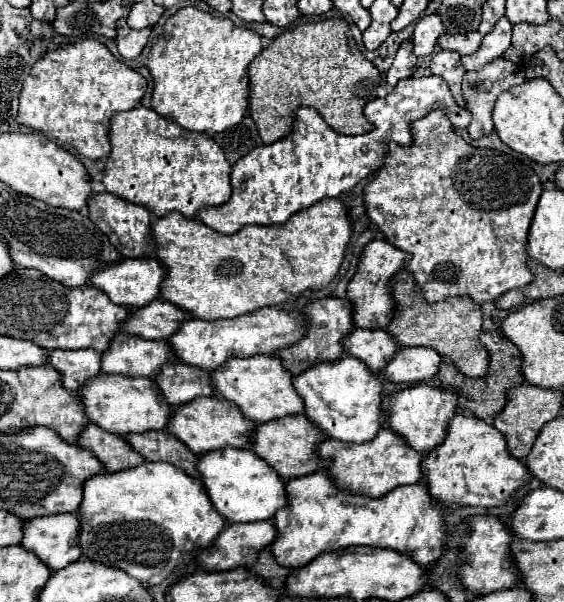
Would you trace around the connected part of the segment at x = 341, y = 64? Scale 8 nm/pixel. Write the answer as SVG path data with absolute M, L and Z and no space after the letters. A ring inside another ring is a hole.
M330 18L314 24L300 24L272 40L248 66L248 78L252 82L252 116L264 144L272 144L290 132L296 108L312 106L320 112L324 122L338 134L364 134L372 126L364 118L364 106L376 98L376 86L380 82L380 72L372 62L368 62L356 48L348 22L344 18Z

